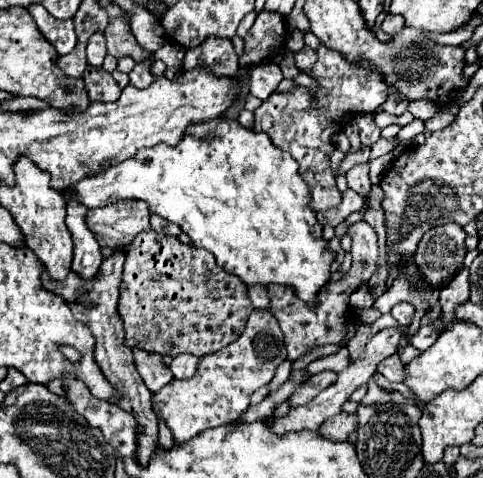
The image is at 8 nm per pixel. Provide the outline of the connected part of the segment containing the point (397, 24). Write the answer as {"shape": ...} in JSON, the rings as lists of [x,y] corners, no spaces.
{"shape":[[[388,15],[388,17],[384,19],[384,23],[382,23],[382,29],[384,29],[388,35],[398,33],[402,27],[404,27],[404,17],[400,17],[400,15]]]}

